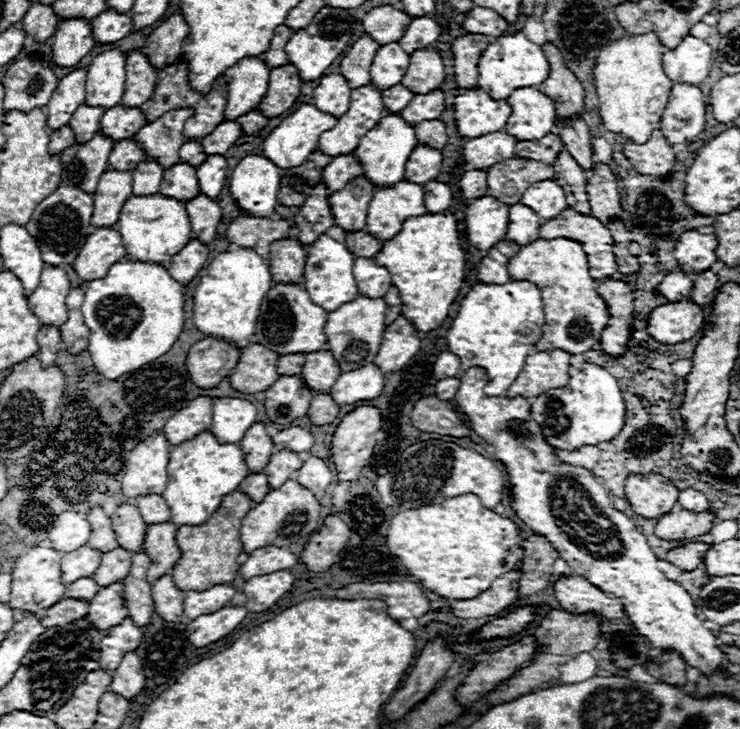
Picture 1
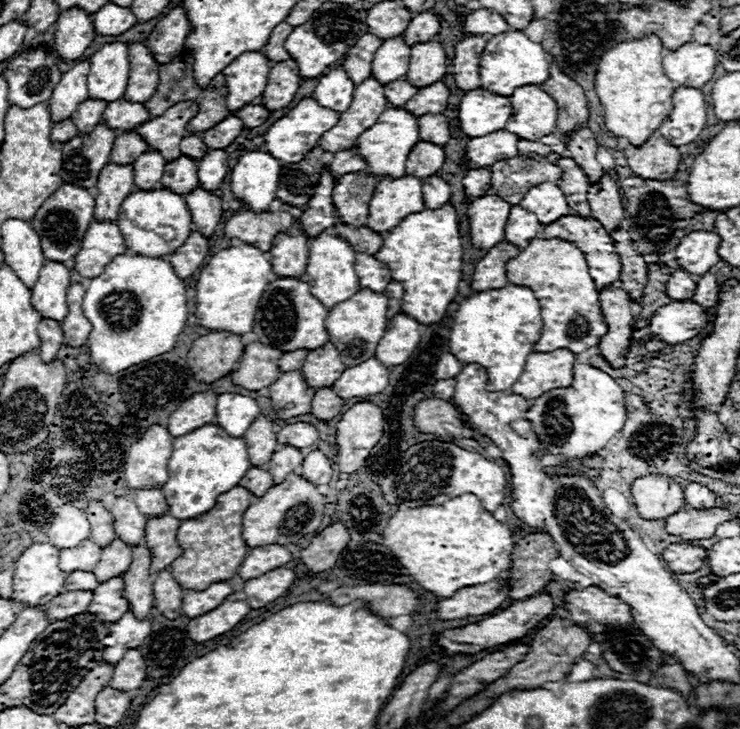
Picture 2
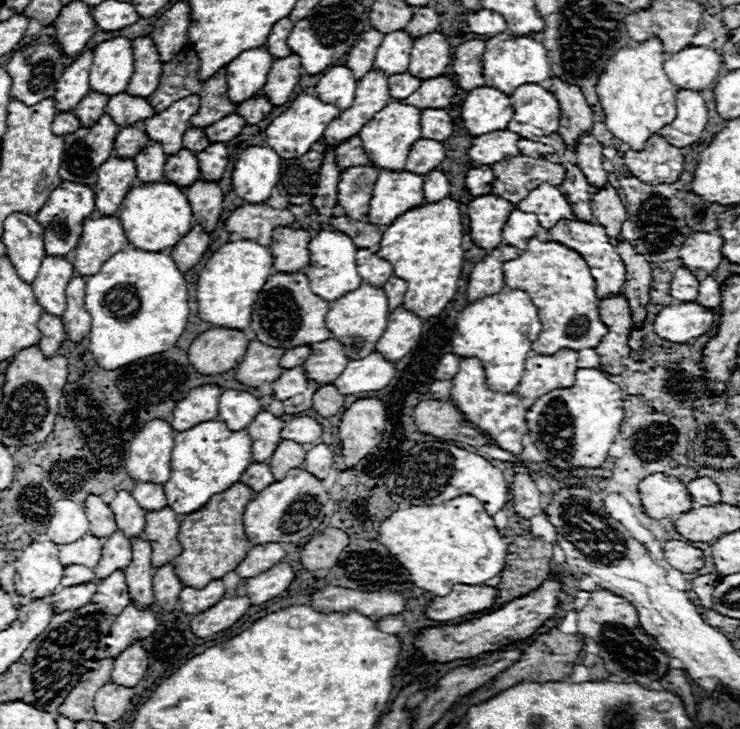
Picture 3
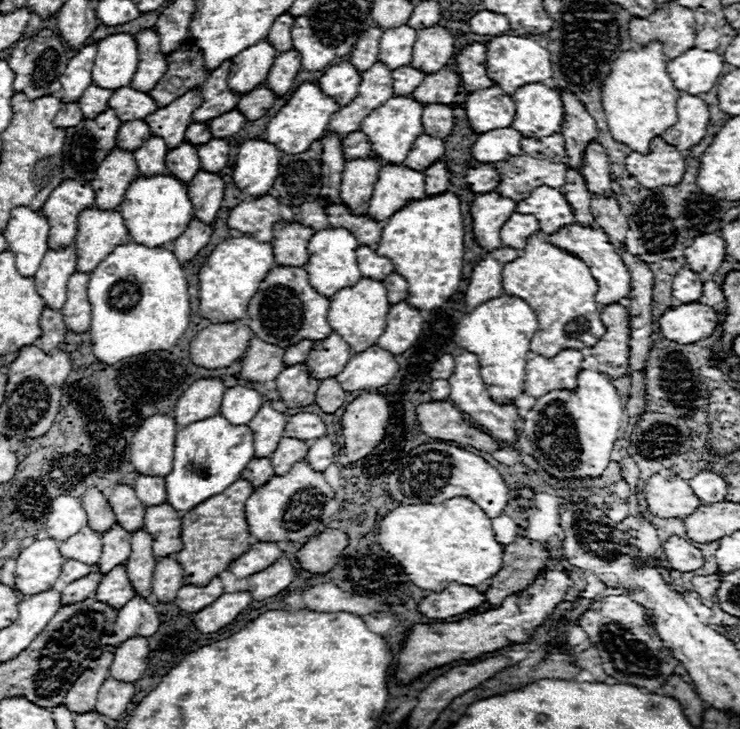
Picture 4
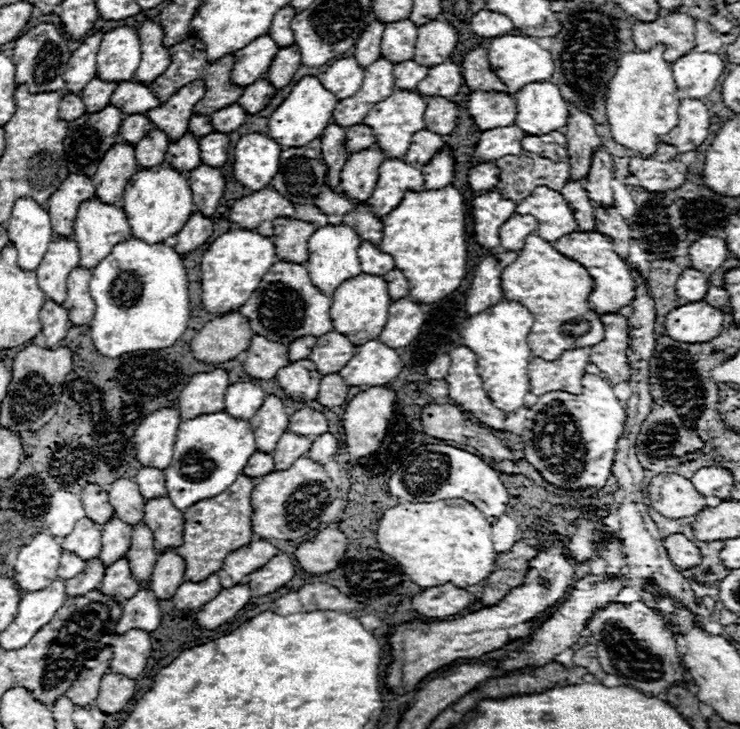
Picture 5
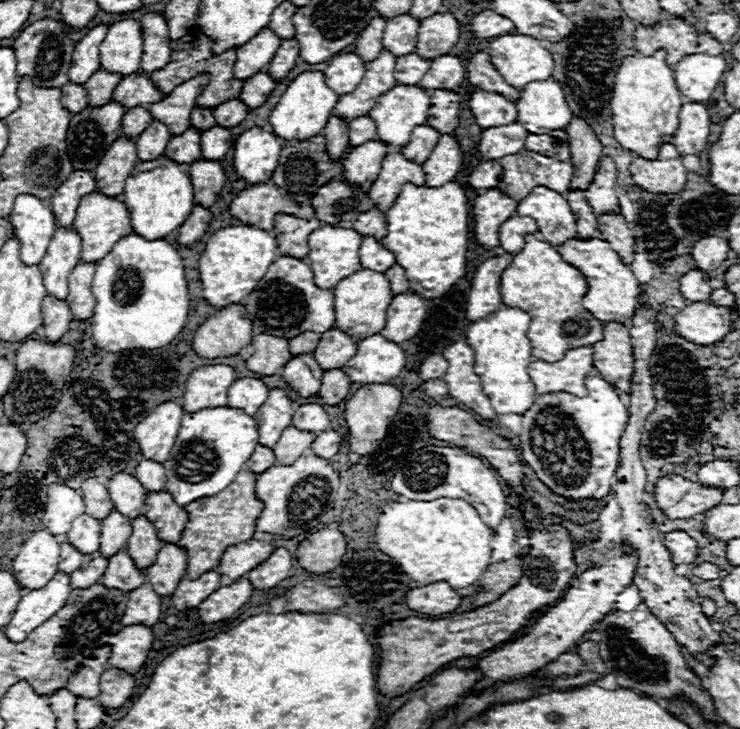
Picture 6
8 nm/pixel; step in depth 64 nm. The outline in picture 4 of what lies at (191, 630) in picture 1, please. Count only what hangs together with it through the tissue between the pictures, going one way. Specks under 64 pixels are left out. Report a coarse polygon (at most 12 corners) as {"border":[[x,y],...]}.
{"border":[[224,592],[192,614],[200,634],[216,632],[252,602],[248,592]]}

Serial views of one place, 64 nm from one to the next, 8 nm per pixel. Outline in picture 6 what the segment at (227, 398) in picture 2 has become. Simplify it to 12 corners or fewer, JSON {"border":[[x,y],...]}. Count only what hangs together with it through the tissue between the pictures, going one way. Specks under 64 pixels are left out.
{"border":[[242,378],[228,388],[228,406],[254,416],[268,396],[262,380]]}

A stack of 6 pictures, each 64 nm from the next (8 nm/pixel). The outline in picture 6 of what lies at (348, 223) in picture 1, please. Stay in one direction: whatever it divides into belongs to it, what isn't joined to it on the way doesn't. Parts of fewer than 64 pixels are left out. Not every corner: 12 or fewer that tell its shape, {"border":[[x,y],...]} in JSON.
{"border":[[378,140],[352,148],[342,180],[368,192],[390,148]]}

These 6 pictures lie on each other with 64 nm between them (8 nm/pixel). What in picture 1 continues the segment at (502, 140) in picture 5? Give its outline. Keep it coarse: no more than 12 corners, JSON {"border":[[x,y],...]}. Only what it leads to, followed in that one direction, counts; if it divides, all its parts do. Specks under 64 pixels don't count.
{"border":[[504,132],[472,138],[464,162],[486,170],[514,156],[516,140]]}

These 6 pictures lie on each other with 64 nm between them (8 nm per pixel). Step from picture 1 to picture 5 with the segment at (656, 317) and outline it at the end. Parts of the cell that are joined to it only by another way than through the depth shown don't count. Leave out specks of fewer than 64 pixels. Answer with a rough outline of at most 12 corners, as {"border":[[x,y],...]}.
{"border":[[704,302],[668,312],[664,332],[676,342],[710,342],[724,314]]}

